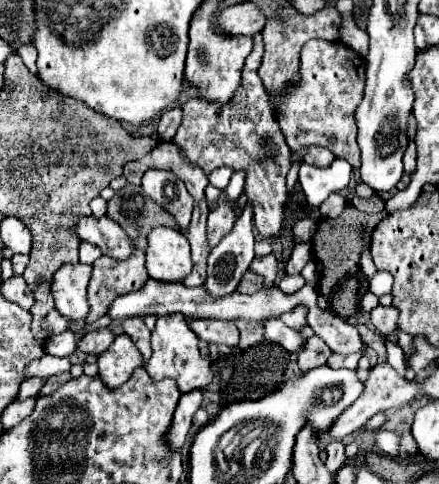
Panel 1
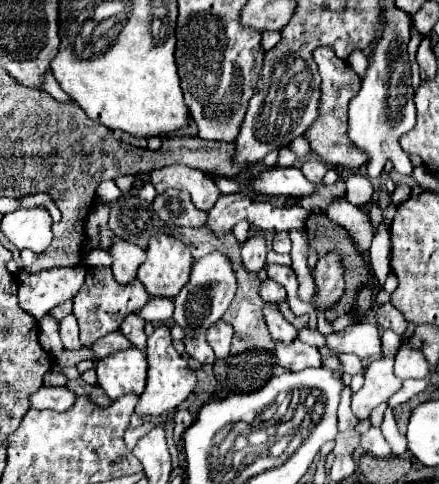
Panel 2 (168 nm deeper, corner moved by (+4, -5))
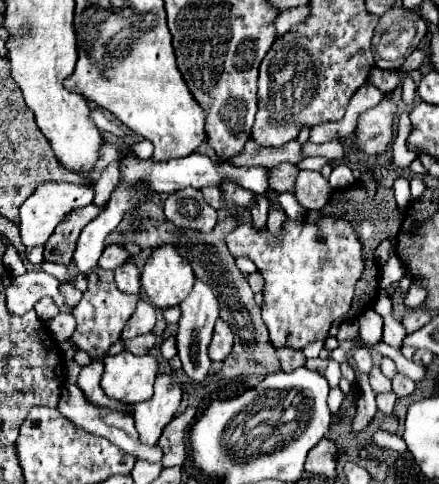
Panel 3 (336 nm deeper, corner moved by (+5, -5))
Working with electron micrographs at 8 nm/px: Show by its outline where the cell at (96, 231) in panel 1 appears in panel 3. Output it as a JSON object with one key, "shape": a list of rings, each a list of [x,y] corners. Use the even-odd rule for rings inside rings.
{"shape":[[[128,260],[128,264],[122,264],[114,270],[116,274],[116,286],[122,292],[138,292],[140,290],[140,270],[134,260]]]}

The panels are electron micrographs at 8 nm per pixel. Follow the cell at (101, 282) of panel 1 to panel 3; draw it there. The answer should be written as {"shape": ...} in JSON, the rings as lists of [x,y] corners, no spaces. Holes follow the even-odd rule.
{"shape":[[[96,270],[94,274],[90,274],[88,278],[88,288],[82,294],[82,300],[74,306],[72,314],[76,318],[76,330],[72,334],[72,342],[82,348],[84,352],[88,352],[92,358],[102,358],[104,352],[120,340],[122,328],[126,324],[126,320],[134,314],[134,308],[138,306],[136,302],[140,300],[140,294],[128,294],[128,292],[120,292],[114,284],[114,272],[110,270]]]}

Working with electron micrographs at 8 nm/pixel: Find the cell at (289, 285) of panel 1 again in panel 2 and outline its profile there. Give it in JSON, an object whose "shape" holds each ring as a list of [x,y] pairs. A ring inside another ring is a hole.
{"shape":[[[263,280],[263,286],[259,288],[261,290],[261,298],[265,300],[265,302],[277,302],[277,300],[285,300],[287,298],[287,292],[285,292],[285,288],[281,286],[281,284],[277,284],[275,280]]]}

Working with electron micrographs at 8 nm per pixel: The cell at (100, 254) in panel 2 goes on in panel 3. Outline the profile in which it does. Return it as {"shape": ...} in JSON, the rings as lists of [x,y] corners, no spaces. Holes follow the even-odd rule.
{"shape":[[[112,244],[112,246],[106,246],[106,248],[104,248],[104,252],[102,252],[100,260],[98,260],[98,266],[104,268],[104,270],[114,270],[116,266],[124,264],[128,258],[130,258],[130,256],[126,254],[124,248]]]}

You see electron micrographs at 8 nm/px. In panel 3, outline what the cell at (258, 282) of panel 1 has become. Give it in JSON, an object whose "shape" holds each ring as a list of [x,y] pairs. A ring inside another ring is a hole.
{"shape":[[[256,196],[252,204],[252,224],[258,228],[258,232],[266,232],[266,214],[268,214],[268,198]]]}

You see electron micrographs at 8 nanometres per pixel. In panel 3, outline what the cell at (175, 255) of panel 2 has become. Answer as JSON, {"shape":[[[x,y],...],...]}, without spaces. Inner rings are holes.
{"shape":[[[158,246],[140,274],[142,292],[156,308],[178,306],[194,286],[194,272],[184,256],[172,246]]]}

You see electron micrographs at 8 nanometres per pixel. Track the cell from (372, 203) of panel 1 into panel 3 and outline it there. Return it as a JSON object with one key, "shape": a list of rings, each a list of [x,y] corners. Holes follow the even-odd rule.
{"shape":[[[280,164],[270,170],[270,188],[276,192],[294,192],[298,168],[296,164]]]}

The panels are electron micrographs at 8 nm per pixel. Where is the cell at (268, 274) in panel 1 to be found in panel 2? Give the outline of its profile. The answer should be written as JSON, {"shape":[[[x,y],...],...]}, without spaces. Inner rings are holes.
{"shape":[[[266,303],[263,308],[264,320],[269,328],[269,334],[275,342],[285,342],[285,344],[291,344],[295,338],[297,338],[297,330],[293,324],[289,324],[283,314],[277,310],[277,306],[274,303]]]}

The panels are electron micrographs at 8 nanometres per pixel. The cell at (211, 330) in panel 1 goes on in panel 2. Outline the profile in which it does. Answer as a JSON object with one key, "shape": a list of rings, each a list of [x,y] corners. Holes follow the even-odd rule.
{"shape":[[[219,320],[207,332],[207,342],[213,348],[213,352],[215,352],[217,358],[227,358],[229,356],[231,338],[233,338],[233,328],[227,322],[223,322],[223,320]]]}

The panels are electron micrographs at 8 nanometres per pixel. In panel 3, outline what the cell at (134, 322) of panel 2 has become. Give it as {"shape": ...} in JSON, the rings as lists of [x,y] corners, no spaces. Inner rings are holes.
{"shape":[[[142,296],[136,312],[130,316],[130,320],[126,322],[126,326],[122,330],[122,338],[134,338],[134,336],[140,336],[140,334],[148,334],[148,332],[152,332],[154,324],[156,324],[154,306],[148,304],[146,296]]]}

